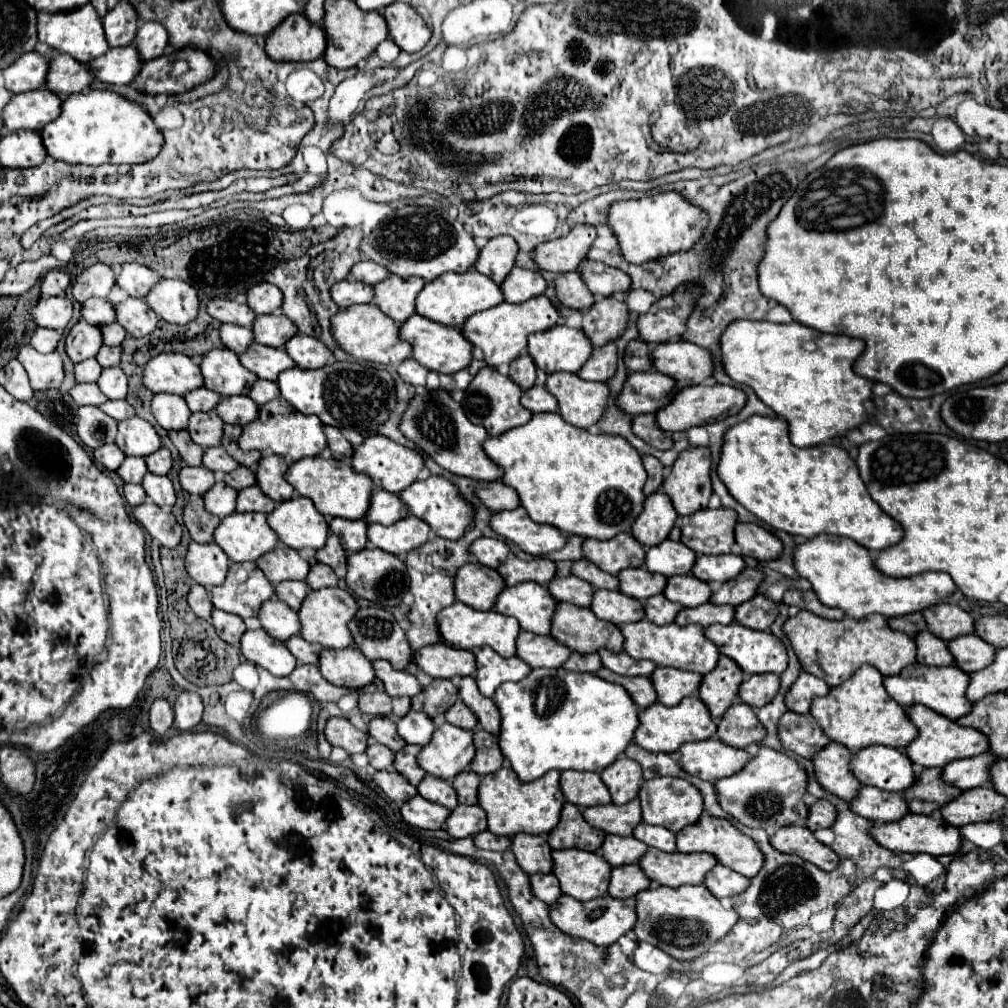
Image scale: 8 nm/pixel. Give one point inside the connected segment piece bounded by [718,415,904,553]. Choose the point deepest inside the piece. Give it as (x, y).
(807, 492)

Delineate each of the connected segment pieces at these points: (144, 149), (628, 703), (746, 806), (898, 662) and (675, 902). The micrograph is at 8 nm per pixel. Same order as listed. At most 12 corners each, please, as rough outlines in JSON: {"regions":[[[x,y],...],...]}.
{"regions":[[[110,91],[74,93],[42,131],[68,165],[160,151],[148,111]],[[532,669],[496,691],[520,781],[602,773],[640,725],[622,685]],[[762,747],[716,781],[722,809],[774,833],[806,825],[808,773]],[[886,617],[784,623],[802,669],[830,687],[864,663],[884,677],[916,663]],[[704,885],[636,895],[640,941],[694,959],[740,919]]]}

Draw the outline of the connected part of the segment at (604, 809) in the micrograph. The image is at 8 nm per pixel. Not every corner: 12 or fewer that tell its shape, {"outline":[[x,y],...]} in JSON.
{"outline":[[640,799],[586,807],[584,819],[614,835],[632,835]]}

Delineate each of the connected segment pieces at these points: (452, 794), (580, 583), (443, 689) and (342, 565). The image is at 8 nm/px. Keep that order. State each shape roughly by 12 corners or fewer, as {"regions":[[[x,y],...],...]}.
{"regions":[[[424,777],[418,793],[424,799],[456,809],[452,783]],[[576,575],[552,579],[556,601],[592,605],[594,587]],[[432,679],[412,709],[444,715],[458,699],[450,679]],[[334,533],[316,553],[316,559],[330,565],[340,579],[346,577],[348,553]]]}

